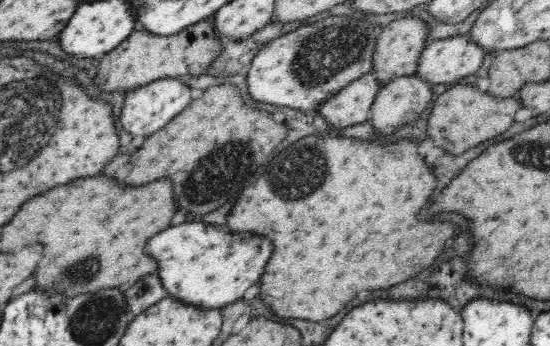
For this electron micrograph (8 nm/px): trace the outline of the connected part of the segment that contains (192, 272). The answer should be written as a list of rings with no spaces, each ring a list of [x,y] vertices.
[[[185,222],[159,232],[147,242],[147,252],[159,262],[159,276],[171,296],[203,308],[221,308],[243,298],[245,290],[261,280],[273,246],[267,238],[229,234],[211,224]]]

